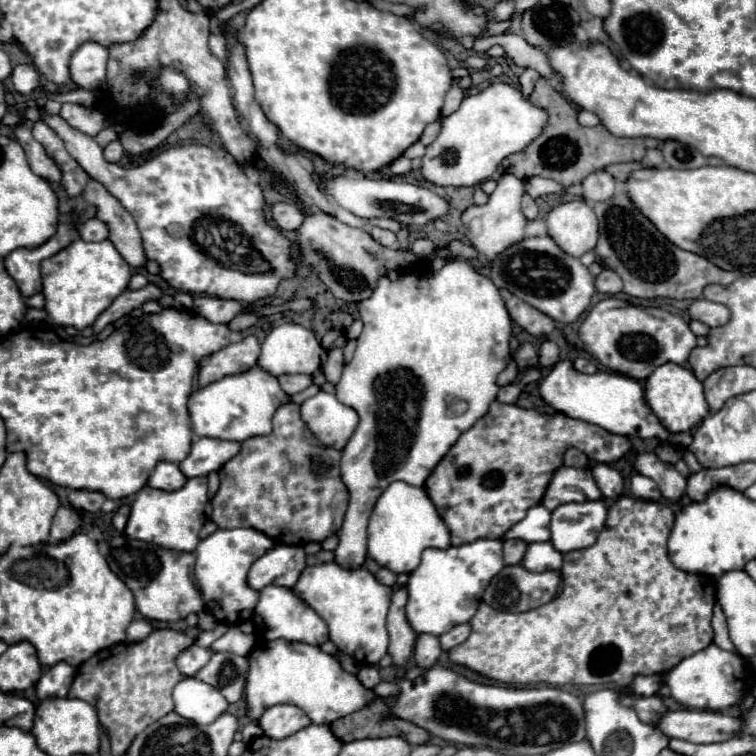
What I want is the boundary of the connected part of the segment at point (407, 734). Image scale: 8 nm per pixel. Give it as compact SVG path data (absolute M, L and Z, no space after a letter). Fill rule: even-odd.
M377 697L373 703L369 703L369 707L333 721L331 731L343 743L367 737L389 737L389 735L403 737L411 745L429 743L431 735L425 729L403 719L393 719L393 717L385 719L385 715L387 715L387 705L383 703L383 699Z

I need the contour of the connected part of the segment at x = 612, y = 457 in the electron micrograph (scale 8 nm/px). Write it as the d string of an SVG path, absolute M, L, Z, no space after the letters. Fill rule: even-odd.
M493 401L487 415L481 417L469 431L465 431L457 443L467 445L453 445L425 481L425 489L431 501L451 533L453 547L471 543L475 539L501 539L515 523L525 517L529 507L541 501L551 475L557 467L563 465L565 449L573 443L577 443L577 449L581 449L589 459L595 459L597 463L613 463L631 449L627 437L613 435L597 425L571 419L563 413L543 415L533 409L521 409L501 401Z

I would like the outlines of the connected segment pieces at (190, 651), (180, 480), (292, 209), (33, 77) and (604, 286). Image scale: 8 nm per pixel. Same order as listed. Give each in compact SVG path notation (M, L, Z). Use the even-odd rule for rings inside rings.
M193 643L191 647L183 649L177 657L175 657L175 665L177 669L185 675L185 677L193 677L203 665L207 665L207 661L211 659L213 651L199 647L197 643Z
M161 461L151 471L147 485L157 487L157 489L165 489L165 491L177 491L185 485L185 481L187 481L187 477L181 475L181 469L177 463Z
M273 203L271 205L271 217L283 231L295 231L301 225L303 213L295 203Z
M17 65L11 73L11 81L17 93L29 95L39 87L39 73L31 65Z
M603 269L601 275L595 277L595 287L599 293L605 293L605 295L617 295L621 289L623 289L623 281L621 277L611 271L611 269Z

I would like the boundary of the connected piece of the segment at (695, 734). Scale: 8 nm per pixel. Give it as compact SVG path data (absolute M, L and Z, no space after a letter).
M679 709L661 715L657 727L669 739L683 739L689 743L719 743L729 739L729 735L741 727L741 719L717 711Z

